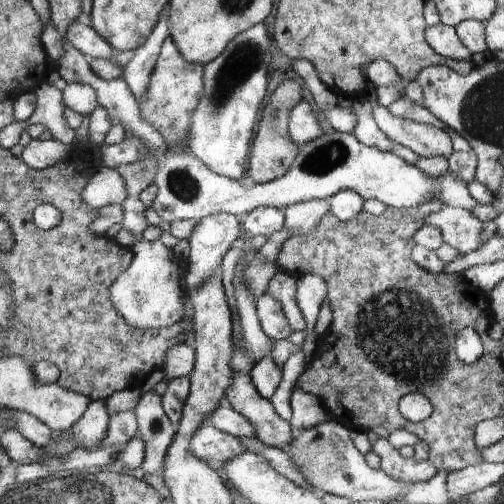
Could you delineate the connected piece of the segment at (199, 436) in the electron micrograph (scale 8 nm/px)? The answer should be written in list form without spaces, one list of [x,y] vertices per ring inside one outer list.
[[[207,422],[193,433],[190,445],[191,454],[203,459],[212,469],[226,464],[243,452],[242,443],[238,438]]]

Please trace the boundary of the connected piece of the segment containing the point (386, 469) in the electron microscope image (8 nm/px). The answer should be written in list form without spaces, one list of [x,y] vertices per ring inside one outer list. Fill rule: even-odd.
[[[376,438],[370,448],[379,457],[379,468],[393,480],[414,483],[429,480],[437,473],[427,460],[417,463],[413,459],[404,459],[387,439]]]

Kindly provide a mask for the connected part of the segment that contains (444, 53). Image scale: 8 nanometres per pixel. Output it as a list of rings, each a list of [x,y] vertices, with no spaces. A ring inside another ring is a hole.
[[[437,23],[424,30],[425,42],[442,57],[456,61],[469,61],[471,53],[461,44],[454,27]]]

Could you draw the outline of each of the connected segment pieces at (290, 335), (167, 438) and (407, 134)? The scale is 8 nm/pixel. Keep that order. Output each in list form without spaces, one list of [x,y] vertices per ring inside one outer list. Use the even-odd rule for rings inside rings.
[[[269,293],[253,298],[255,314],[263,334],[272,341],[287,339],[291,344],[300,347],[306,339],[305,331],[293,331],[288,325],[279,302]]]
[[[154,391],[143,395],[134,410],[141,440],[145,442],[145,460],[140,469],[150,475],[163,470],[164,460],[176,430],[162,405],[162,397]]]
[[[371,104],[373,122],[377,128],[397,145],[411,150],[417,157],[443,157],[451,154],[450,138],[435,127],[403,120],[392,115],[386,107]]]

